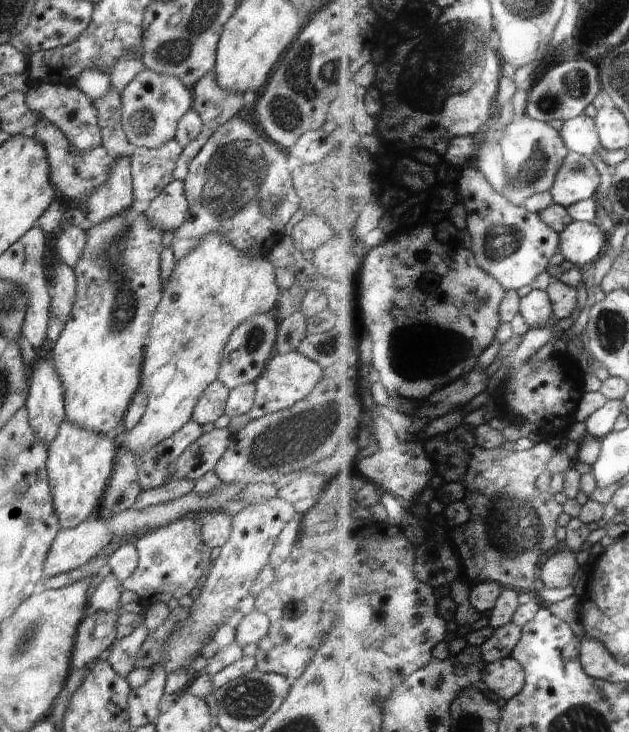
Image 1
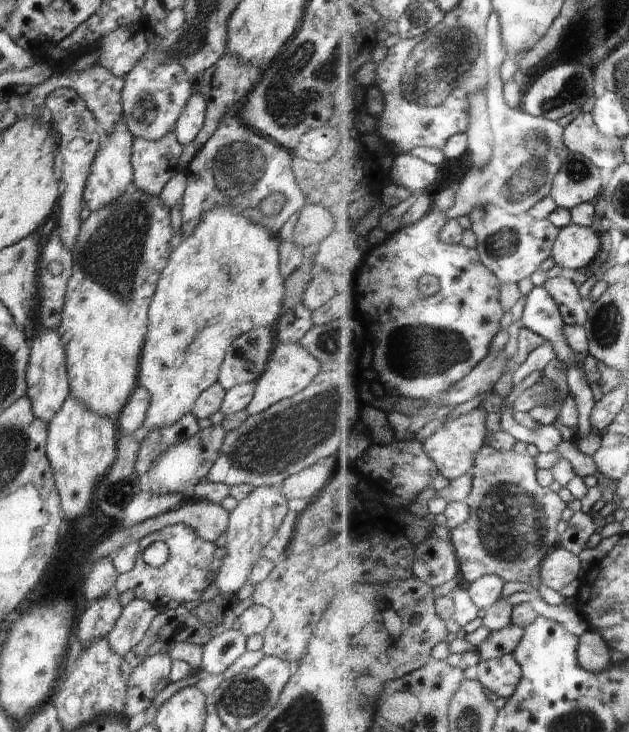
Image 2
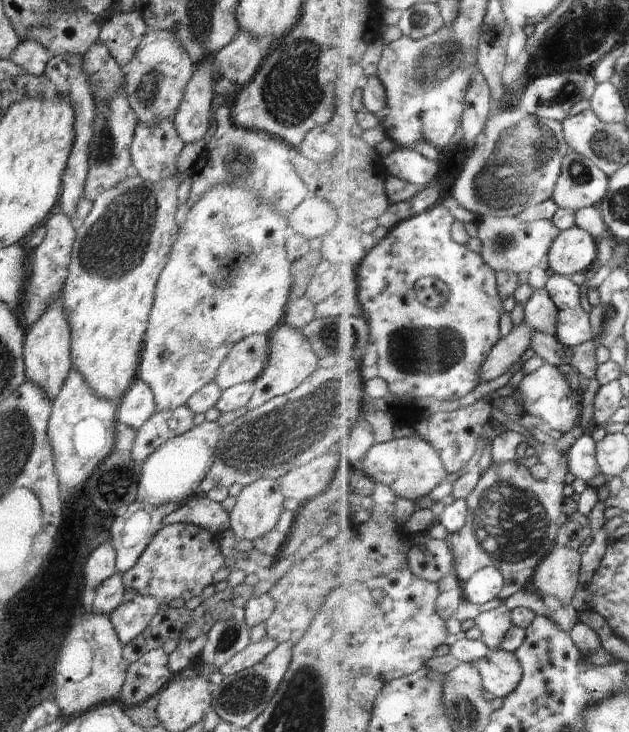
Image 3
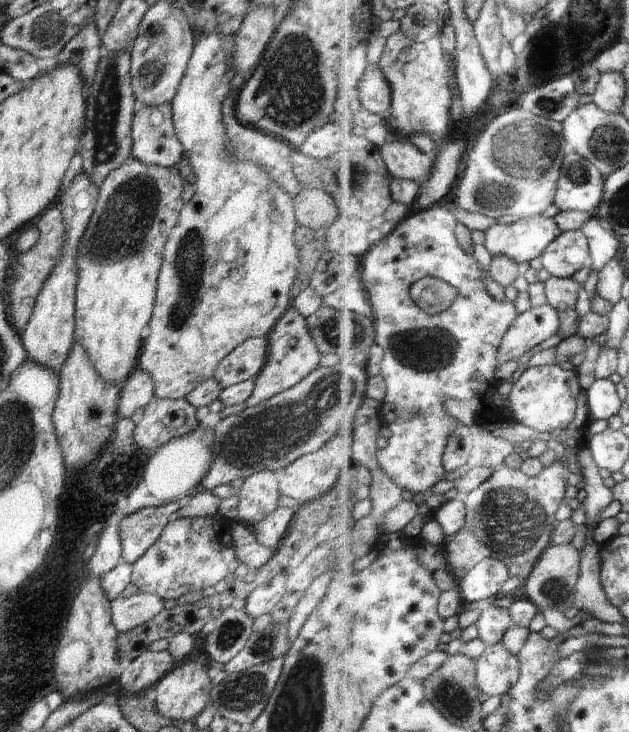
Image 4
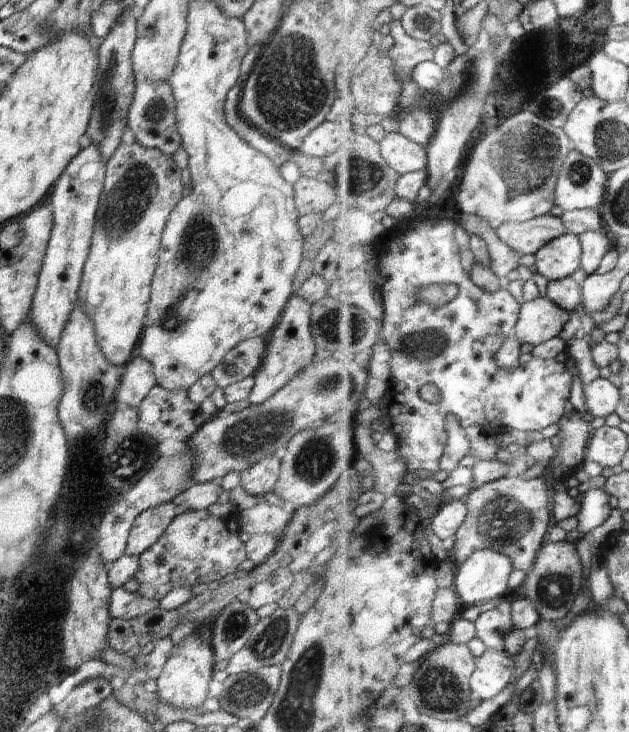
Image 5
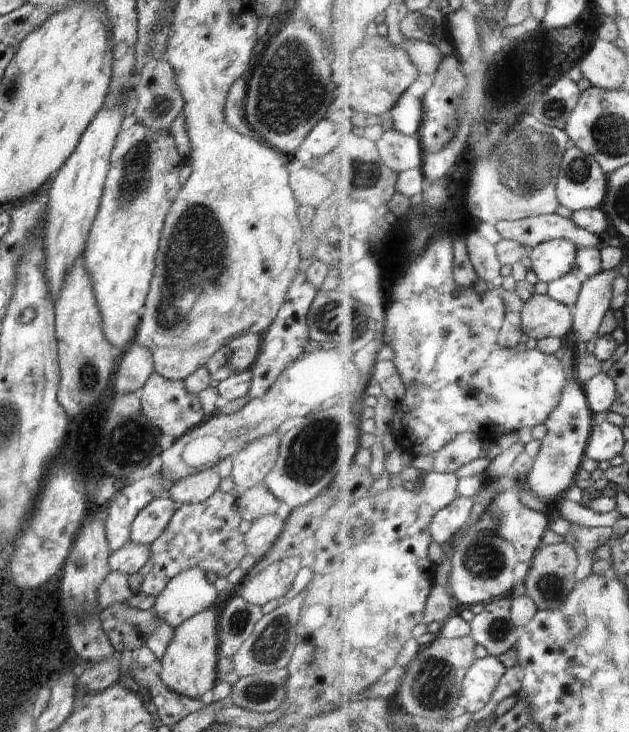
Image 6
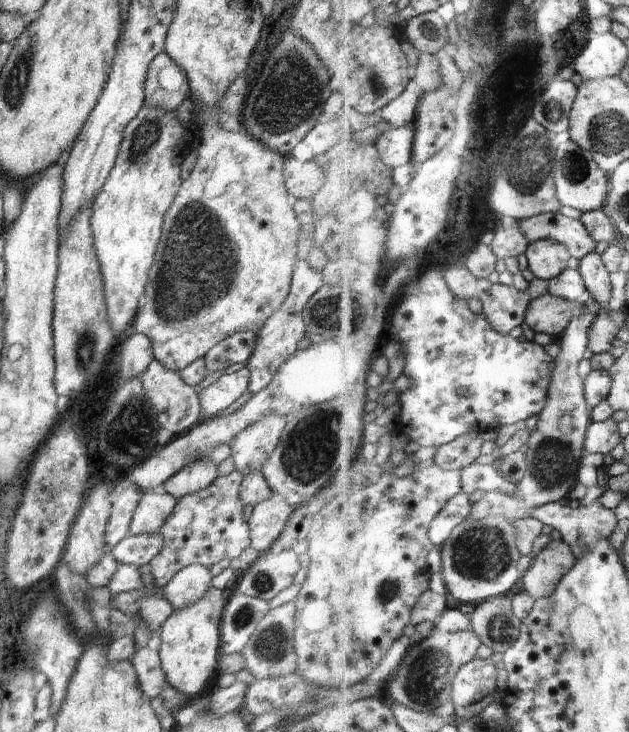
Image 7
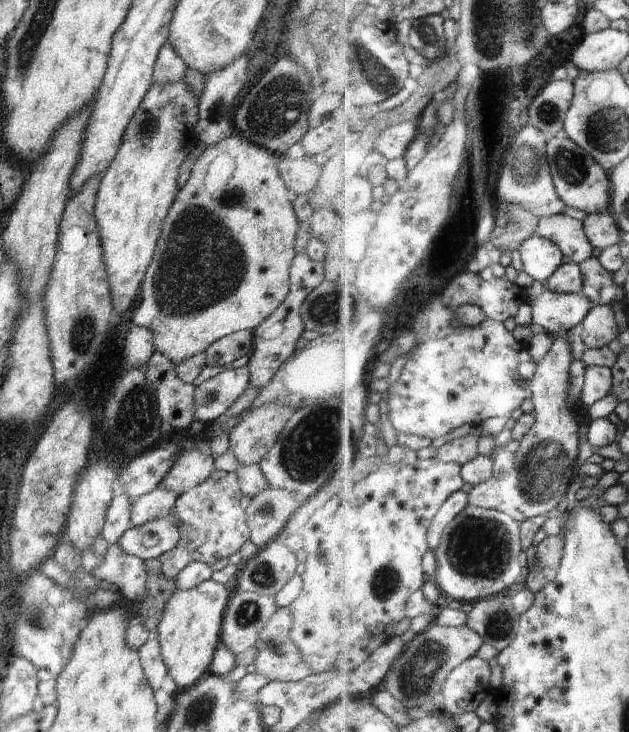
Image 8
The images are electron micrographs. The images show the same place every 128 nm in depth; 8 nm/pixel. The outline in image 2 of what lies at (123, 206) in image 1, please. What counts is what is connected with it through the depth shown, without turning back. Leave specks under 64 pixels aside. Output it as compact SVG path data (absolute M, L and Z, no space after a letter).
M123 120L115 126L115 130L108 135L108 142L104 148L100 148L92 161L91 168L86 177L86 187L83 190L84 207L91 213L110 205L120 198L130 187L133 186L133 168L131 165L131 154L134 137Z

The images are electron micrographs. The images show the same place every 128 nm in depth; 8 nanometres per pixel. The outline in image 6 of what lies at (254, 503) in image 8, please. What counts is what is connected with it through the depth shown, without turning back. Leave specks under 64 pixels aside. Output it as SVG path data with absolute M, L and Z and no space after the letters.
M278 514L260 517L252 523L245 536L247 552L260 560L284 530L285 522Z

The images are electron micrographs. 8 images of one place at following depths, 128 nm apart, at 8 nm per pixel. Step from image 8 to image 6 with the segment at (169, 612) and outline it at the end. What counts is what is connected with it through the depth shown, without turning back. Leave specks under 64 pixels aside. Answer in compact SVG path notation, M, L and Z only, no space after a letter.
M206 609L191 616L174 629L173 639L169 642L164 656L158 662L157 670L160 680L167 689L189 699L198 699L218 684L220 676L218 676L217 670L219 648L218 621L216 619L214 611Z

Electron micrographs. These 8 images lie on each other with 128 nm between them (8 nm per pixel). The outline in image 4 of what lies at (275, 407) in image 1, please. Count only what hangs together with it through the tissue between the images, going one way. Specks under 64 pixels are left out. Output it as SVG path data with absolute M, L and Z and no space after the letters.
M292 306L278 319L266 339L267 359L260 374L253 379L255 385L250 398L246 401L248 407L256 406L266 399L292 388L313 370L327 362L325 357L318 352L310 336L306 319Z

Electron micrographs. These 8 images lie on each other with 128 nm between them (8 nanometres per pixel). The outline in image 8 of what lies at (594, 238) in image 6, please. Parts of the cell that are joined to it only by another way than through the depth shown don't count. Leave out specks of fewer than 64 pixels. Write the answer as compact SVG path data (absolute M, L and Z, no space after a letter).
M565 213L540 218L536 235L557 242L574 263L582 264L594 257L595 246L586 232L584 220L578 220Z

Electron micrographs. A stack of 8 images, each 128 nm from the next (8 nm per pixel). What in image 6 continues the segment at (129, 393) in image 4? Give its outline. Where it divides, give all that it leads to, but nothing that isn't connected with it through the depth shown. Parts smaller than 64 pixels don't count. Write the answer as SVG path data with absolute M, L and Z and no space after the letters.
M130 342L122 352L122 360L115 371L114 389L118 396L139 391L153 371L152 353L146 347Z

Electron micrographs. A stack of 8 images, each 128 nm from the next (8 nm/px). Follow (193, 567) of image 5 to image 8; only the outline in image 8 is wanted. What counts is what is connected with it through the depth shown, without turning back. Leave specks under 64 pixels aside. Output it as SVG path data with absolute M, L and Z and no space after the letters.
M227 471L214 472L202 483L178 496L172 514L178 523L181 538L178 544L162 553L160 570L166 578L174 578L189 563L200 561L212 566L221 558L228 558L240 550L240 546L250 540L245 510L240 506L243 494L237 474Z

